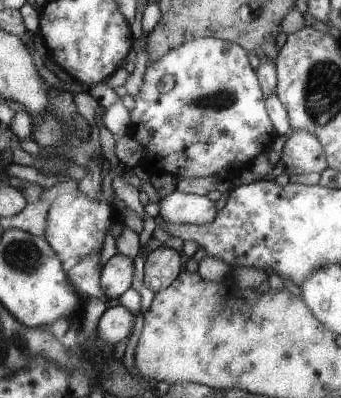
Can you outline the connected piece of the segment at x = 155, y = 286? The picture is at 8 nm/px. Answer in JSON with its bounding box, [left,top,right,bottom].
[144,246,182,293]

